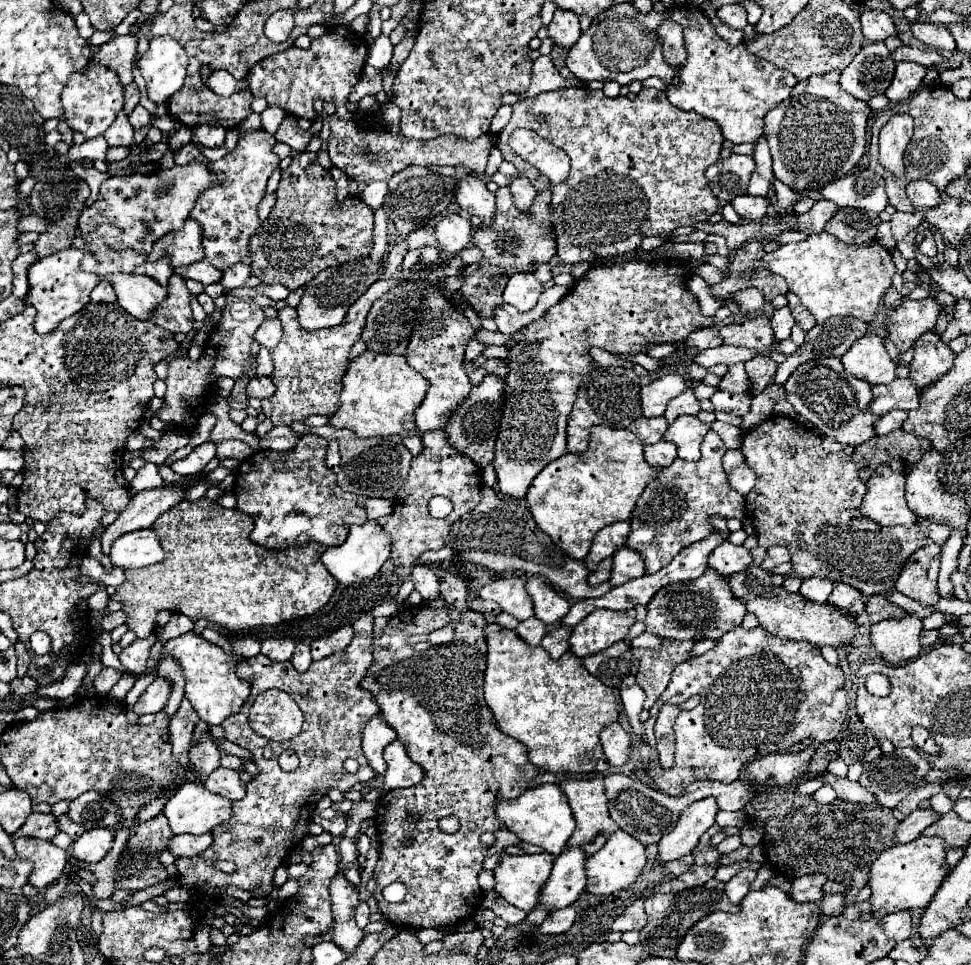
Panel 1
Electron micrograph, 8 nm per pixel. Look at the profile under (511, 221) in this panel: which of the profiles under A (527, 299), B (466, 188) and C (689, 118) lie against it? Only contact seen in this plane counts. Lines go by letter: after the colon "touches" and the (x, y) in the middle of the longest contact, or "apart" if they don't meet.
A: touches (509, 278)
B: touches (494, 211)
C: touches (550, 215)

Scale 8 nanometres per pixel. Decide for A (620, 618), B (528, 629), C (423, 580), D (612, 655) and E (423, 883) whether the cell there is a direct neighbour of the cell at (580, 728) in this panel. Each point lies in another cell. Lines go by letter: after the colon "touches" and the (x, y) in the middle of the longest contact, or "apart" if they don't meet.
A: touches (575, 654)
B: touches (524, 639)
C: apart
D: touches (595, 676)
E: touches (495, 718)

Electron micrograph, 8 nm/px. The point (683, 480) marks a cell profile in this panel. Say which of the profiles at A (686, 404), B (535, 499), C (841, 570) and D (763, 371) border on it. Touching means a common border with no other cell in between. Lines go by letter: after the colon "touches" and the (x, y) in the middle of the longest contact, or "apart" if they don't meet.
A: apart
B: touches (642, 493)
C: touches (745, 506)
D: apart

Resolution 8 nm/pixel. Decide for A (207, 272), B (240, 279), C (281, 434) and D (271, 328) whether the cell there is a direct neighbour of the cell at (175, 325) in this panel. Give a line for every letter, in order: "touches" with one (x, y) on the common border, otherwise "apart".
A: touches (178, 275)
B: apart
C: apart
D: apart

